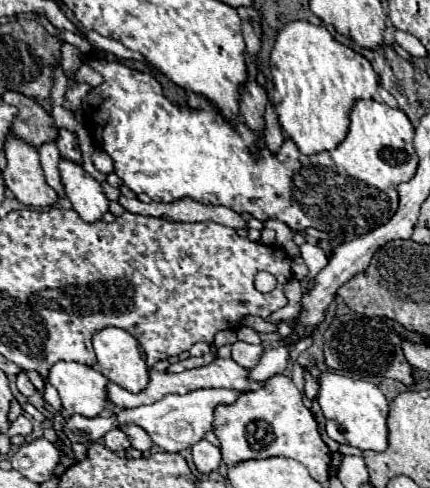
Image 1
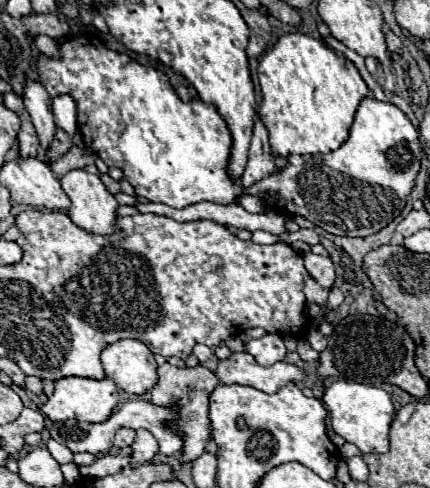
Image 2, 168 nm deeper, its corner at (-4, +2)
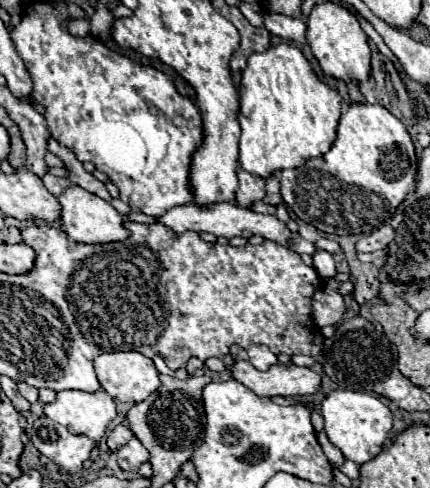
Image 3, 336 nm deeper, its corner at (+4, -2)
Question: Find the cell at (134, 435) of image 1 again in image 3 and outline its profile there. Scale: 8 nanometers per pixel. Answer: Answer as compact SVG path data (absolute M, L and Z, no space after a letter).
M132 437L124 447L116 451L116 459L124 471L138 471L138 467L150 459L150 453L136 437Z

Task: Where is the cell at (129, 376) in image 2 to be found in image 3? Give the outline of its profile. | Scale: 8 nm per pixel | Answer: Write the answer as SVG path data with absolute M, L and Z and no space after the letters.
M138 351L102 353L94 359L94 369L102 389L118 401L140 403L160 387L152 359Z

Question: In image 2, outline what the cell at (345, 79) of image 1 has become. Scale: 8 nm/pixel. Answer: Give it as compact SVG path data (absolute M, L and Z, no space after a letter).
M288 33L278 39L278 43L260 59L258 65L258 81L260 81L260 105L258 117L268 129L270 151L280 157L288 155L314 155L314 153L330 153L338 149L346 139L350 125L354 121L354 113L360 101L368 95L368 87L360 77L354 63L340 59L332 49L328 49L322 41L316 41L310 35Z

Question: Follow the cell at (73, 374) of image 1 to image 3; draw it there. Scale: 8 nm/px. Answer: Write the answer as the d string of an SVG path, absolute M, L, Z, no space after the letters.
M58 391L56 393L56 401L46 403L44 405L44 415L60 425L66 425L68 431L72 433L84 433L90 439L102 441L106 435L106 427L110 425L110 421L116 417L116 407L114 407L114 399L104 391L96 391L96 393L84 393L84 391Z

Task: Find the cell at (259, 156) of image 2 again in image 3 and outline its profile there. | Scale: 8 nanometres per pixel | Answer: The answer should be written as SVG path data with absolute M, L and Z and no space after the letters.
M238 167L238 181L240 187L236 191L236 203L240 207L250 207L254 201L260 201L264 197L264 185L266 185L264 177L256 177Z

